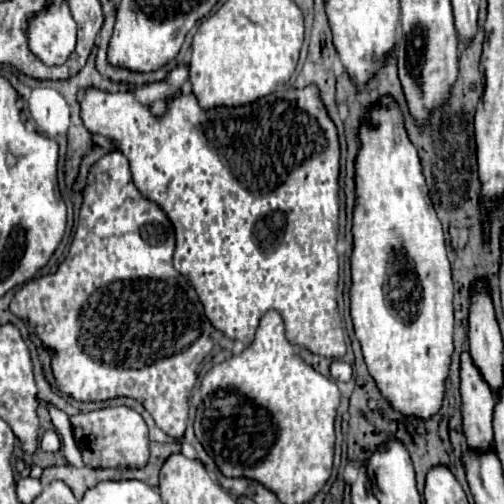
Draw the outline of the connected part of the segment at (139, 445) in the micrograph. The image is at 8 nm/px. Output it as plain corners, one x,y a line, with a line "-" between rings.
126,406
104,408
70,418
74,440
82,452
82,458
92,468
144,468
150,458
150,438
144,418

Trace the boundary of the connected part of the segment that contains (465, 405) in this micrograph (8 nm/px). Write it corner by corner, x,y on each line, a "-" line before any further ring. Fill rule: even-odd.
468,350
460,356
460,394
462,394
462,418
464,436
474,450
488,450
494,440
492,414
496,398
474,366

